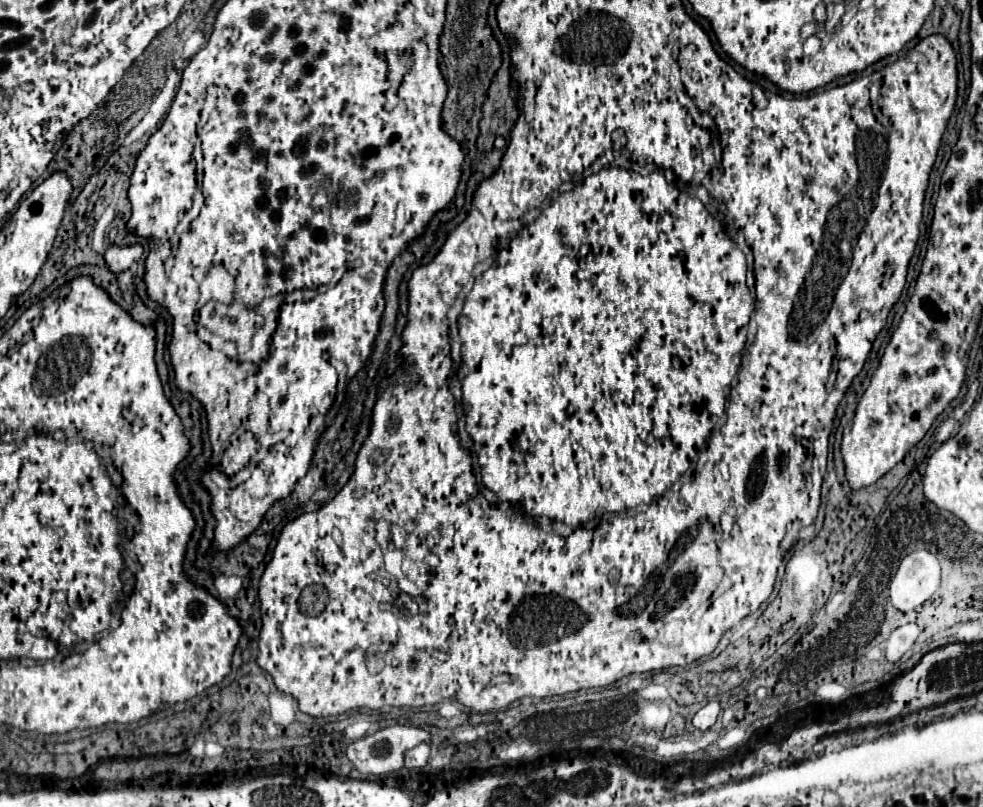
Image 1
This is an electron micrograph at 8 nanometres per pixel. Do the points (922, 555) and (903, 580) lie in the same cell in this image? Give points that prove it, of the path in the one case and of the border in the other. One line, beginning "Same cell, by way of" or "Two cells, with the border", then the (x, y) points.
Same cell, by way of (910, 581)

